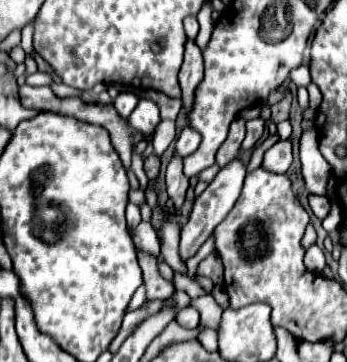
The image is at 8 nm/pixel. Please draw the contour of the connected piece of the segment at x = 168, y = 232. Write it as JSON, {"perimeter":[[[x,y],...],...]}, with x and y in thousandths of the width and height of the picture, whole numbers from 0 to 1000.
{"perimeter":[[[487,613],[476,630],[470,630],[470,680],[464,680],[464,696],[476,702],[476,724],[522,751],[527,762],[539,762],[539,735],[522,735],[522,707],[516,707],[516,619],[499,619]]]}

